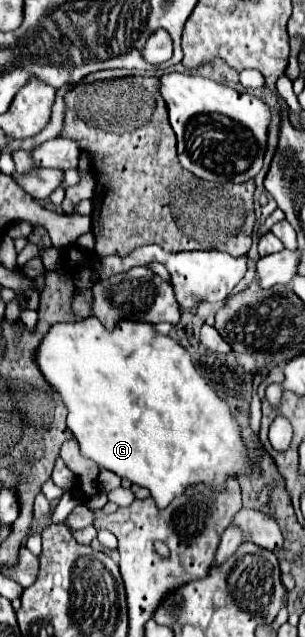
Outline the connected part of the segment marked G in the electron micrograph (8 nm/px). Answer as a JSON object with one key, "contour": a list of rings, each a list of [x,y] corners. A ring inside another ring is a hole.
{"contour":[[[88,317],[84,321],[76,321],[76,323],[56,323],[50,327],[50,331],[44,335],[44,339],[40,341],[38,349],[36,349],[36,365],[40,369],[40,373],[44,375],[44,379],[50,383],[50,387],[62,397],[66,409],[68,409],[68,429],[74,433],[80,451],[84,457],[96,461],[100,467],[114,471],[120,477],[130,479],[132,483],[150,489],[152,499],[156,501],[156,505],[160,509],[164,509],[174,497],[178,497],[188,485],[196,485],[196,483],[208,483],[208,485],[222,485],[228,477],[232,475],[240,475],[246,473],[248,461],[246,461],[246,449],[242,445],[240,439],[240,427],[236,423],[236,419],[230,415],[228,405],[210,389],[210,385],[202,379],[202,375],[196,371],[194,361],[190,357],[190,353],[172,337],[164,337],[160,333],[156,333],[154,325],[150,323],[142,323],[142,321],[118,321],[118,325],[110,331],[106,329],[98,317]]]}

